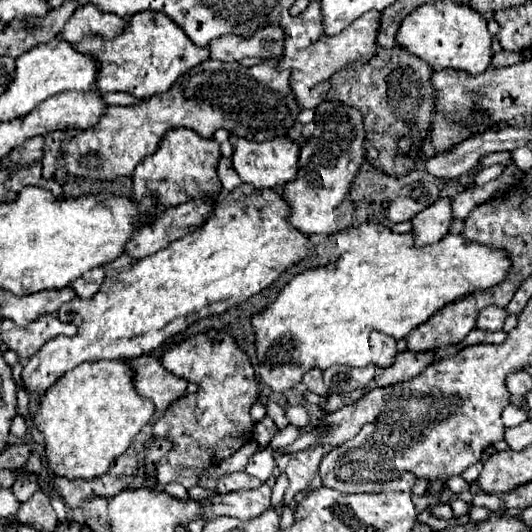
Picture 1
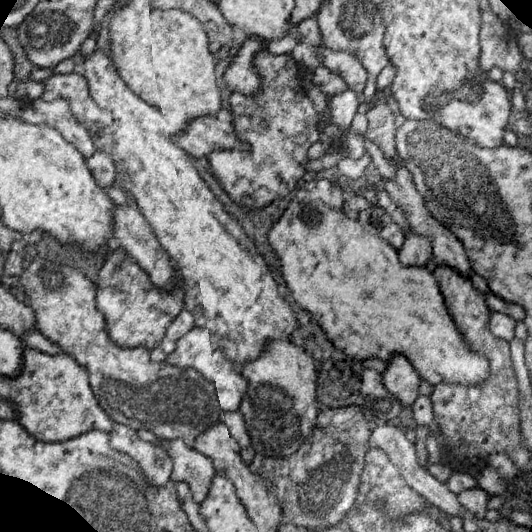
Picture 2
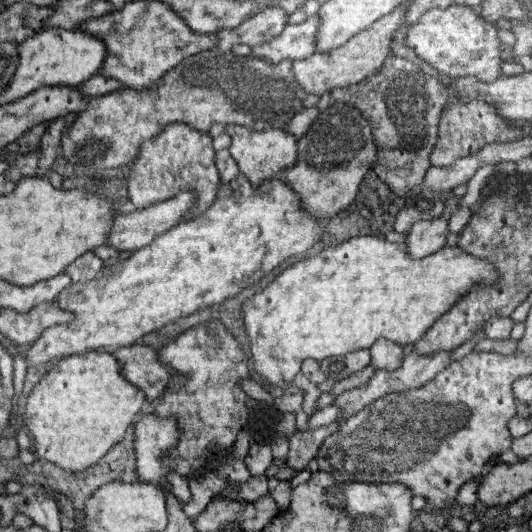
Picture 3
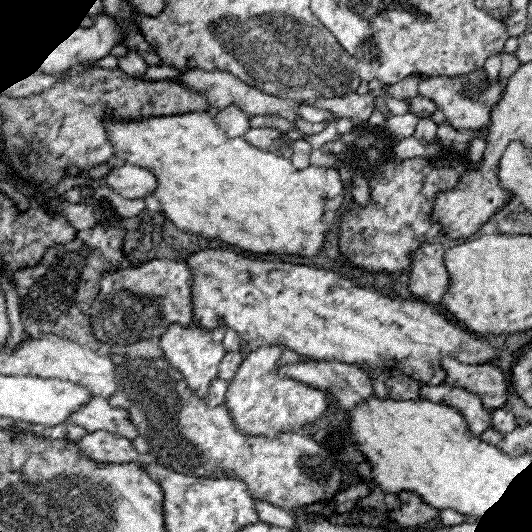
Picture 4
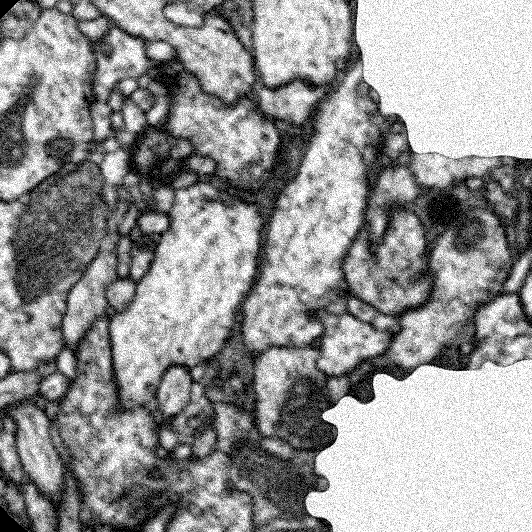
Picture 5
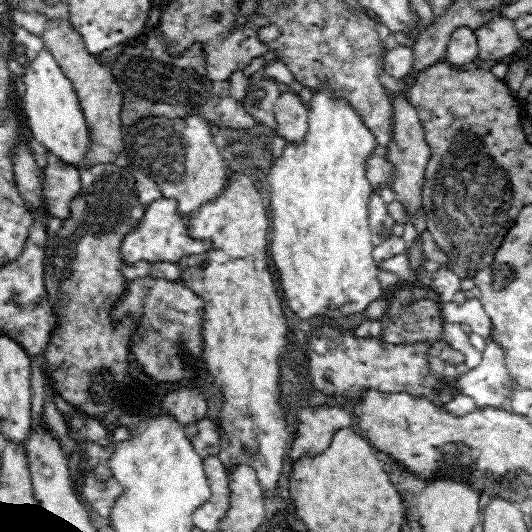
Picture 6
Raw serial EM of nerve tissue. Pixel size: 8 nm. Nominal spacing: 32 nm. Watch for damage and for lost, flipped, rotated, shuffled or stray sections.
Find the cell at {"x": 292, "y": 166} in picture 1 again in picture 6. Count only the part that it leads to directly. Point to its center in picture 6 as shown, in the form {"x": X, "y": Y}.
{"x": 162, "y": 234}

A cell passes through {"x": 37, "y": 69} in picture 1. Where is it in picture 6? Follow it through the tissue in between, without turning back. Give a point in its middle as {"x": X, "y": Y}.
{"x": 0, "y": 384}

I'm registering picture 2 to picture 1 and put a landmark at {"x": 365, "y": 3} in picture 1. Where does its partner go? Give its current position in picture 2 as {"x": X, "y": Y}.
{"x": 244, "y": 524}

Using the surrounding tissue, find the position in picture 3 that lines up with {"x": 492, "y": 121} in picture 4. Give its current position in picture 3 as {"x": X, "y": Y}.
{"x": 194, "y": 525}

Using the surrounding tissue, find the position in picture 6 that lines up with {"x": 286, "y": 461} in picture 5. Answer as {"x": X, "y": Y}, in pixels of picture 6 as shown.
{"x": 158, "y": 102}

